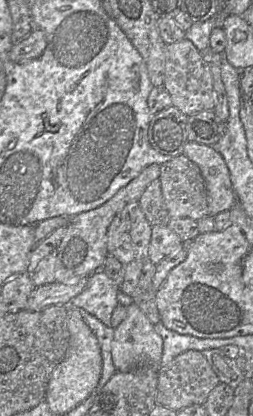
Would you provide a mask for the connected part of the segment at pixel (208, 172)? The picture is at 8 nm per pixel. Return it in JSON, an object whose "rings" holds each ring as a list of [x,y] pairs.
{"rings":[[[191,141],[185,144],[183,154],[200,168],[206,185],[210,216],[230,210],[236,196],[222,155],[212,146]]]}

